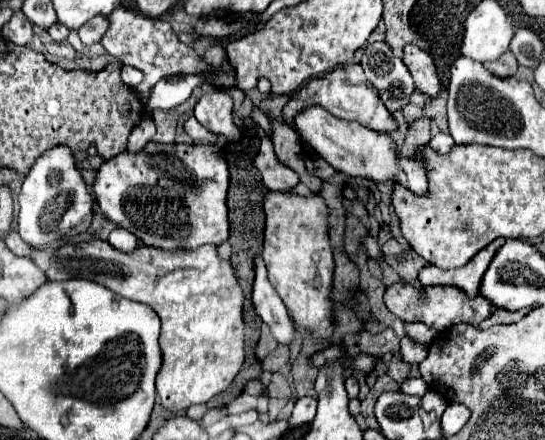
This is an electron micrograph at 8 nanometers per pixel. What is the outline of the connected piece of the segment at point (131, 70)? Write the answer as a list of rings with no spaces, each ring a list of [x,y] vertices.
[[[124,65],[120,75],[122,81],[133,88],[137,87],[143,80],[143,73],[131,66]]]

